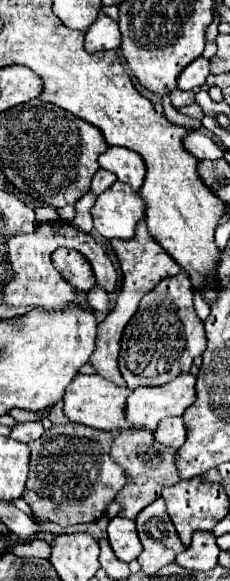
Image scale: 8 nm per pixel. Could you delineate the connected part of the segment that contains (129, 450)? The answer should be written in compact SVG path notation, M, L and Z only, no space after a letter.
M128 430L118 432L110 452L112 452L114 460L120 462L120 466L126 472L126 478L128 478L126 486L116 496L116 502L120 504L118 516L136 518L144 506L148 506L160 498L162 488L174 486L176 482L180 482L178 468L176 468L176 452L178 450L172 446L158 444L154 440L152 432L128 432Z

